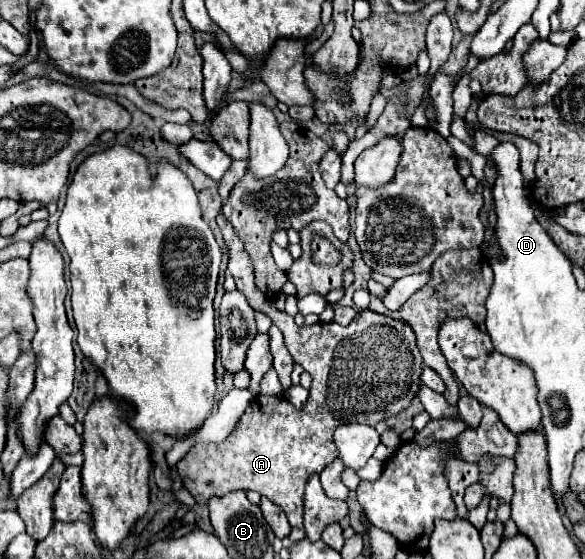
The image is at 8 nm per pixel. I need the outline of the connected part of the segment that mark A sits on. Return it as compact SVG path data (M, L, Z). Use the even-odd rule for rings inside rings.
M222 211L216 221L230 249L228 271L234 275L236 287L248 297L248 303L256 311L268 315L282 331L294 361L300 363L314 381L302 409L294 409L294 405L280 395L254 397L254 411L252 407L244 411L224 443L208 447L192 445L178 461L176 469L184 489L190 491L198 505L208 505L210 497L220 497L232 489L252 489L280 505L292 527L302 527L302 497L308 477L320 473L338 457L332 439L334 429L344 423L366 423L374 427L378 421L402 411L416 397L416 387L420 387L422 355L416 347L414 331L406 323L374 311L358 313L346 327L338 323L298 327L288 313L278 311L256 287L254 265Z

